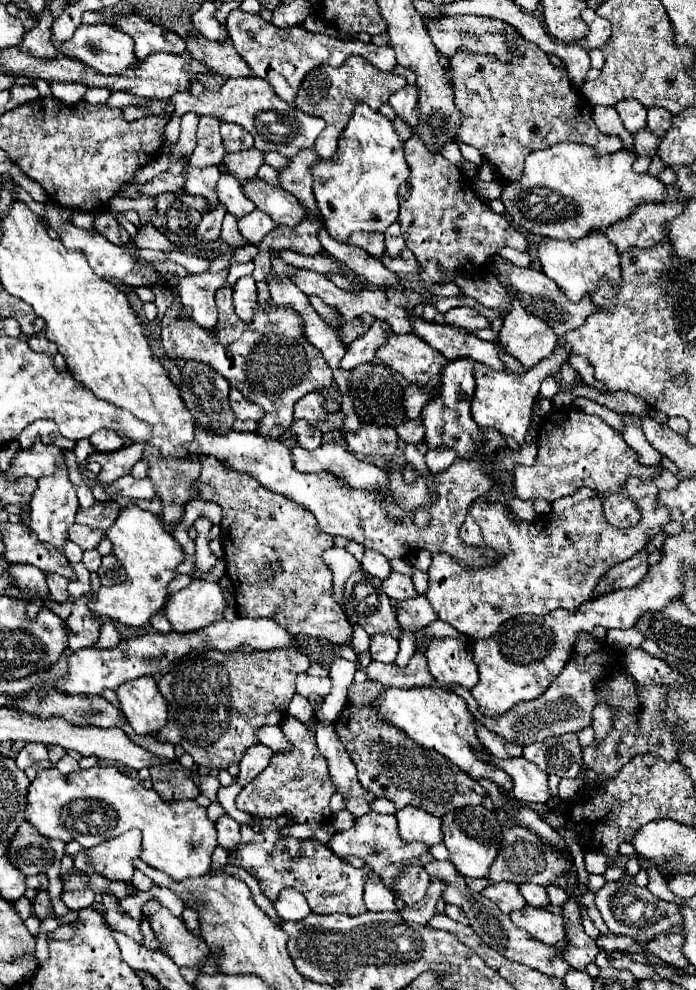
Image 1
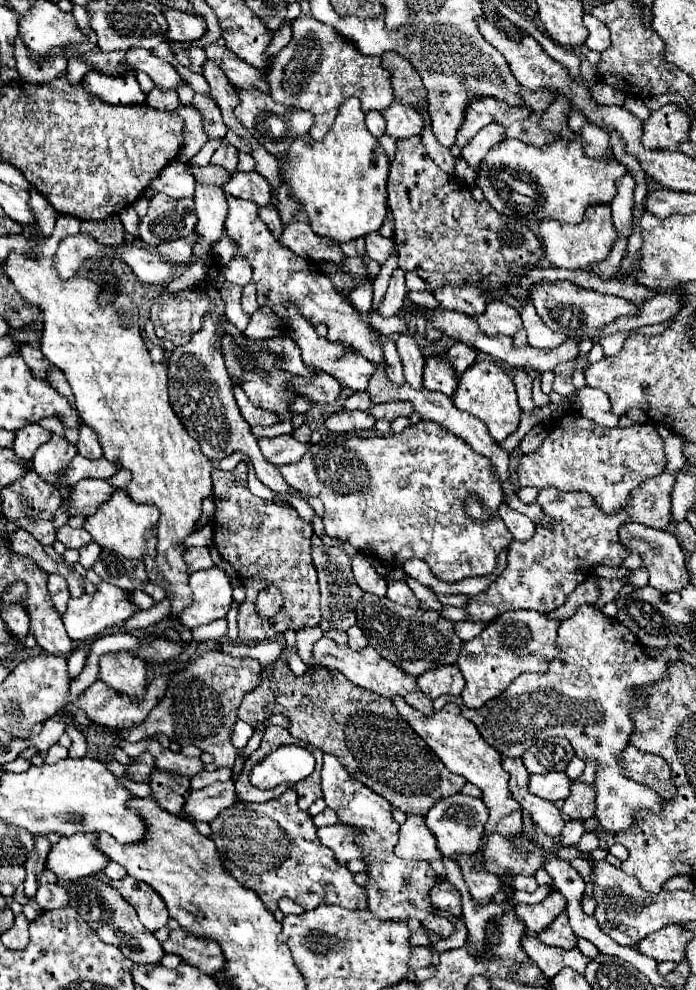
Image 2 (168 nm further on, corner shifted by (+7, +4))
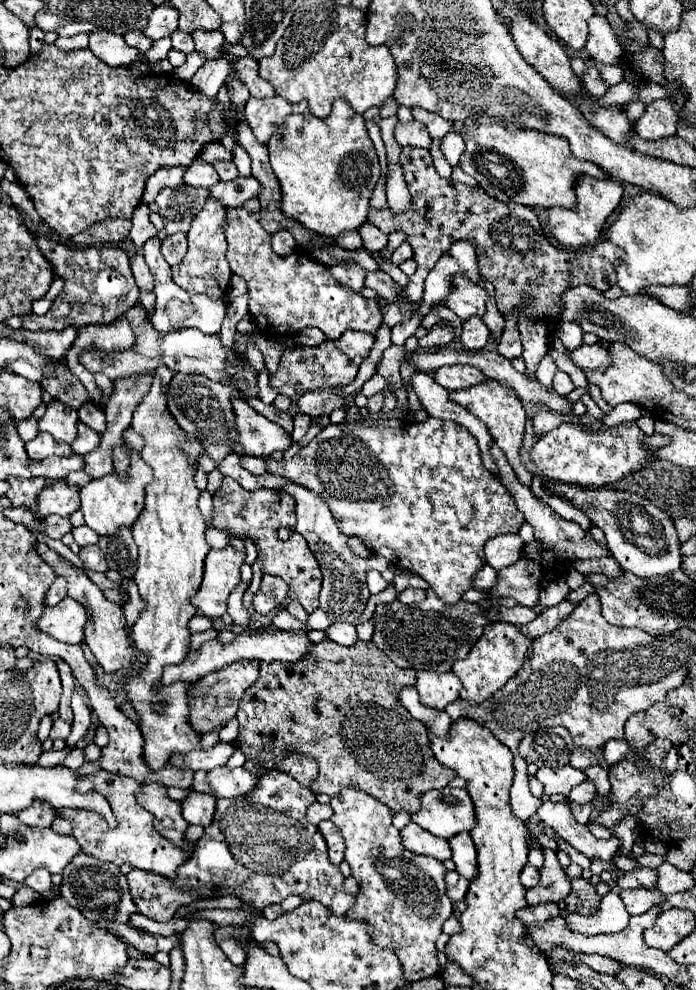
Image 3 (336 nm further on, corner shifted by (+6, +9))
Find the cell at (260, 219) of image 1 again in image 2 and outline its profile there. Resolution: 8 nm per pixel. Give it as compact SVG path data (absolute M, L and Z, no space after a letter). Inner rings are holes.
M268 205L268 207L260 207L260 209L258 209L258 215L260 215L262 221L268 225L268 229L272 231L272 235L278 239L280 231L282 231L282 223L280 223L278 211L276 211L272 205Z

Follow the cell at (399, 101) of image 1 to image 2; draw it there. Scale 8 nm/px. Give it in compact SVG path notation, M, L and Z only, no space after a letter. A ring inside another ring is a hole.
M394 99L392 105L382 111L382 117L386 119L386 133L394 139L406 139L422 133L422 117L416 109L404 105L402 101Z

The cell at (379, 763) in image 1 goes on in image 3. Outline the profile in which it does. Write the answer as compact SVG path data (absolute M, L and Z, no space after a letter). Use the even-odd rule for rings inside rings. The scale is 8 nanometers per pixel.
M357 638L357 644L349 648L337 646L331 640L317 642L309 648L309 656L299 660L299 664L261 662L257 682L249 686L239 700L237 742L247 758L269 770L277 768L277 760L281 760L279 754L285 748L301 752L301 756L313 756L319 766L317 794L337 796L343 788L351 786L381 800L393 814L417 812L419 794L433 788L445 788L449 784L449 776L455 778L455 772L435 758L429 734L425 732L427 728L409 716L397 700L397 688L405 688L405 684L415 686L415 680L415 670L395 666L373 642Z

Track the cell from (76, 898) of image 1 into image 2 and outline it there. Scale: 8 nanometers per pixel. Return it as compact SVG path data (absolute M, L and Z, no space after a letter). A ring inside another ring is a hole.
M40 885L34 899L42 909L58 909L68 905L68 893L60 885Z

